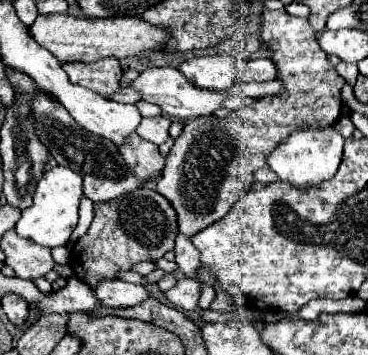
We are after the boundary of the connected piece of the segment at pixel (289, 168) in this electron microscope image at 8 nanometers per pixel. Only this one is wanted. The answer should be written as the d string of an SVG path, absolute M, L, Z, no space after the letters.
M301 128L289 134L267 156L267 166L281 178L295 186L315 186L337 172L343 156L343 136L333 128Z

